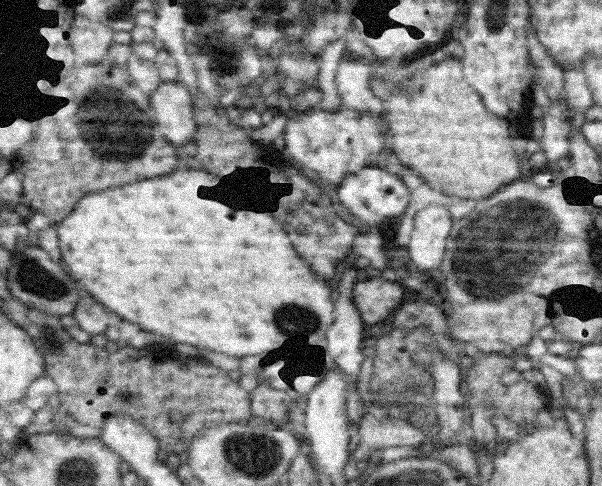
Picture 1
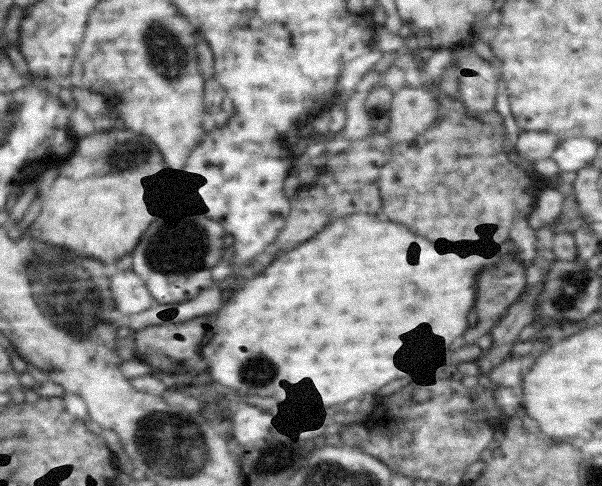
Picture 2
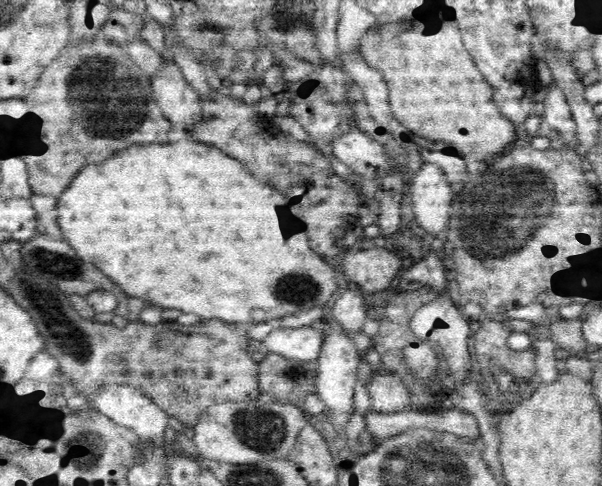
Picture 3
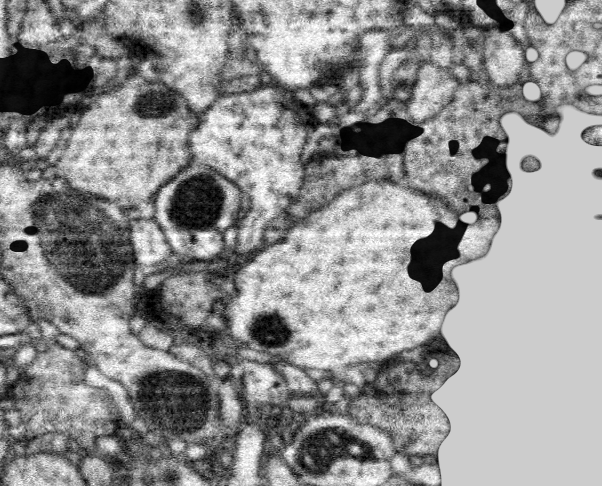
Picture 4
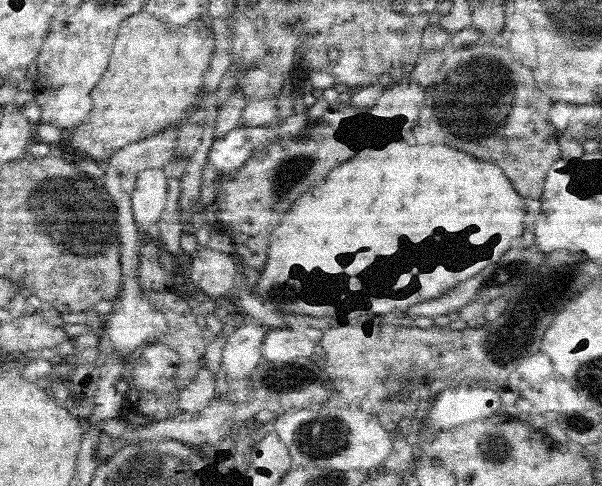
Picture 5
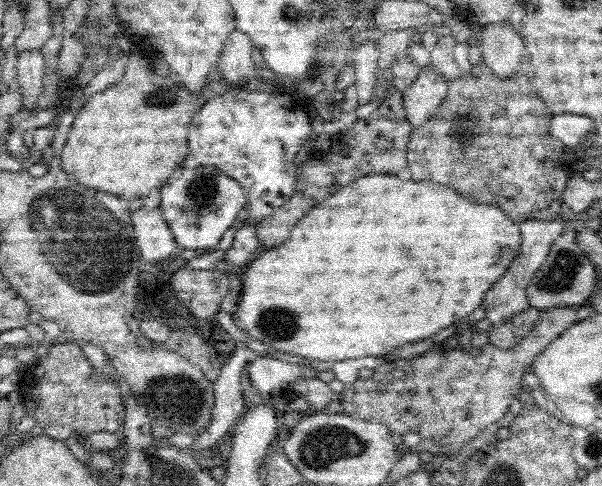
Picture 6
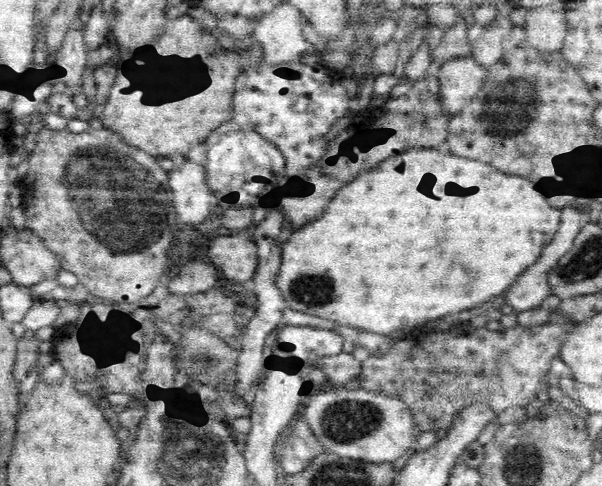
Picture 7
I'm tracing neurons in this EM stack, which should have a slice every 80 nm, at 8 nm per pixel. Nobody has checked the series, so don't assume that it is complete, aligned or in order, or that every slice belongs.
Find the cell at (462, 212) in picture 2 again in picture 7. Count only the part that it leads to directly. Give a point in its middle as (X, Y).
(535, 115)

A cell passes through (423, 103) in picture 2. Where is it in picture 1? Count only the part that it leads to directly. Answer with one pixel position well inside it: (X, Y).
(173, 112)

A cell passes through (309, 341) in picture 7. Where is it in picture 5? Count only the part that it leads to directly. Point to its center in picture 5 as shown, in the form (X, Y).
(280, 344)

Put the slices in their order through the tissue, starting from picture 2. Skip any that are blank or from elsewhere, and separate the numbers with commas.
2, 4, 6, 7, 1, 3, 5

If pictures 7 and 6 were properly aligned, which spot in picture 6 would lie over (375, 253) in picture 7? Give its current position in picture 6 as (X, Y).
(344, 276)

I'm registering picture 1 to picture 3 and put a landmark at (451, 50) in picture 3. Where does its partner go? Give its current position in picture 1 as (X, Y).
(453, 81)

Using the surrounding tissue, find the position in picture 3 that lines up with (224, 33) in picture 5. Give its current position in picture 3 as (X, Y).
(351, 26)

